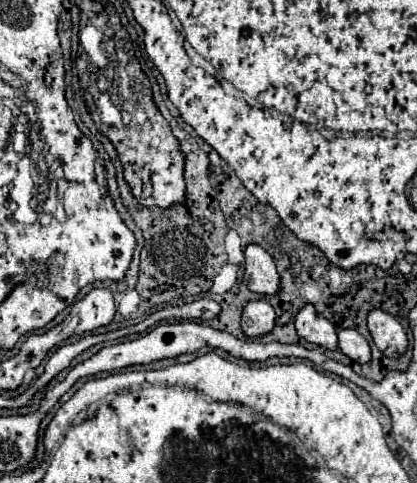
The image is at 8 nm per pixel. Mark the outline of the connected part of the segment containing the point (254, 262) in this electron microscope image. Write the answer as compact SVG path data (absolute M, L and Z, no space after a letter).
M260 245L246 247L244 283L250 291L260 295L276 295L280 291L280 275L276 271L274 259Z

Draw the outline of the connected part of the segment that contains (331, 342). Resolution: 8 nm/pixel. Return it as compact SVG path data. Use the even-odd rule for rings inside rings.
M304 305L300 309L300 313L296 315L296 331L302 339L326 347L326 349L336 349L338 347L338 335L334 325L324 319L320 313L316 313L316 309L312 305Z

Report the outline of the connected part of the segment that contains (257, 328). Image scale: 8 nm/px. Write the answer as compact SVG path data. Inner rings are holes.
M266 299L250 301L242 313L242 331L246 337L264 337L274 329L276 313Z

